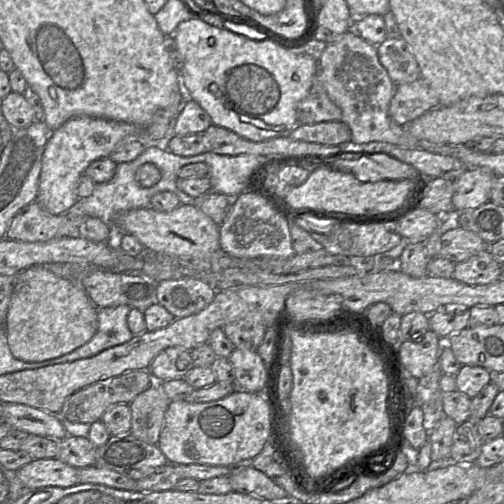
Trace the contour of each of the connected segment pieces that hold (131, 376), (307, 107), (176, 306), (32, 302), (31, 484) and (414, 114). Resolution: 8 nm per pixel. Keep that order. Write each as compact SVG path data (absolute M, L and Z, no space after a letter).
M134 370L87 386L68 397L59 413L62 420L92 424L113 405L130 404L136 396L150 388L156 381L149 370Z
M315 75L315 82L313 83L309 94L297 105L297 119L299 124L316 124L320 122L328 122L328 121L340 121L342 118L342 111L341 109L335 105L328 97L324 87L322 84L318 81L316 81L316 75Z
M184 277L158 282L156 292L161 306L175 318L183 318L206 308L217 291L201 279Z
M44 265L18 272L6 319L6 337L14 357L26 362L56 358L92 339L98 327L98 308L86 291L59 277Z
M57 458L35 459L17 473L25 491L43 487L72 487L78 484L78 469Z
M420 78L411 83L396 85L389 104L389 115L400 126L407 126L439 106L436 94Z

